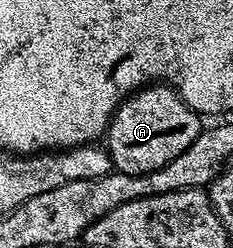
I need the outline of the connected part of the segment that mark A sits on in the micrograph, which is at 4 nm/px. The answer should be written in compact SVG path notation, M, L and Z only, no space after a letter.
M148 84L120 102L105 135L105 149L111 165L120 174L153 172L169 160L177 160L201 129L200 115L184 106L179 91L166 84Z

